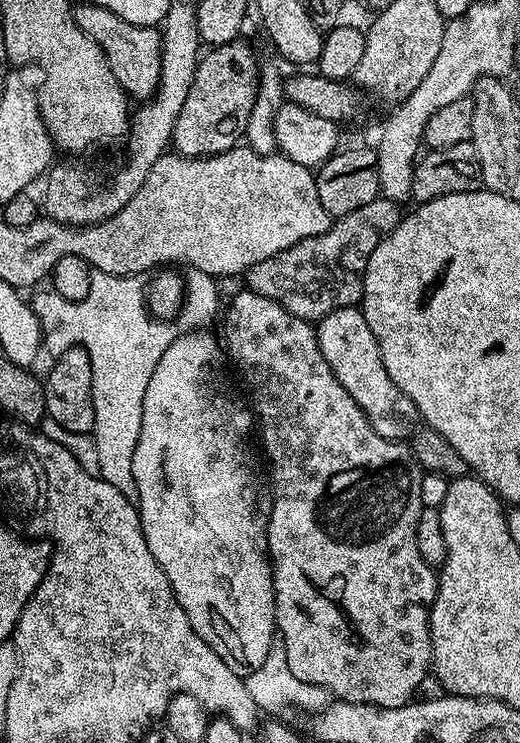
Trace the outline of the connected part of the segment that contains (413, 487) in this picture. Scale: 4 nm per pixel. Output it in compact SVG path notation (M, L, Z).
M243 290L232 301L227 301L226 311L224 316L224 340L222 336L222 344L228 347L228 356L236 363L238 371L244 375L246 383L252 387L252 404L254 409L255 419L258 421L258 436L264 439L264 452L268 455L268 464L272 467L272 492L270 488L270 507L267 509L268 514L268 550L267 553L270 557L272 565L272 589L274 590L274 610L276 611L276 630L278 633L279 643L284 645L286 652L286 660L289 663L289 668L294 678L298 678L303 684L310 684L317 689L323 690L325 688L328 692L333 692L336 695L337 701L345 704L369 704L370 706L378 706L379 708L397 708L403 704L409 703L413 699L412 696L416 692L416 687L424 680L424 675L429 675L430 665L432 662L432 635L430 634L430 614L432 613L432 604L436 600L436 586L438 583L438 576L434 569L428 565L422 558L422 554L418 552L418 538L416 531L418 530L418 520L424 513L426 501L423 500L424 496L424 479L425 473L420 467L420 463L416 461L416 456L412 453L411 447L407 443L398 440L387 440L382 438L382 434L378 434L378 430L374 430L374 426L370 424L366 418L366 414L358 406L358 402L346 390L346 386L342 386L342 382L338 382L338 378L334 374L334 370L330 368L330 362L326 362L326 358L320 349L320 337L317 329L313 327L309 321L296 316L286 306L279 304L274 298L268 298L257 292L251 290Z

